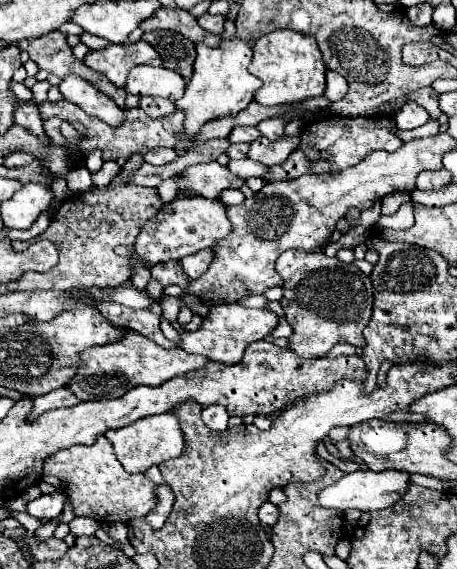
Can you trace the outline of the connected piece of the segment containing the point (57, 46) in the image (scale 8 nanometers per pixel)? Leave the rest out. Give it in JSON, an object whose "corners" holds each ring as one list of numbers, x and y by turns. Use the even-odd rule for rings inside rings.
{"corners":[[59,30,45,34,41,38,21,40,19,50,27,50,31,60,35,60,39,64,39,68,49,70,55,76,65,76,69,72,79,74,81,78,89,80,99,92,107,94,119,108,125,108,127,92,123,88,117,88,115,84,111,84,103,74,87,68,83,60,77,60,71,54,71,46,65,42,65,34,61,34]]}

